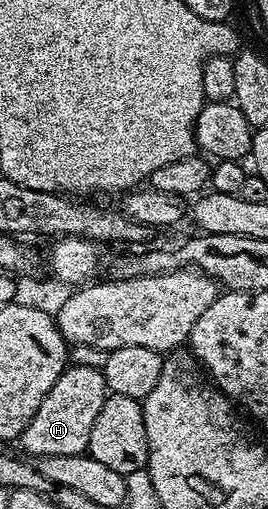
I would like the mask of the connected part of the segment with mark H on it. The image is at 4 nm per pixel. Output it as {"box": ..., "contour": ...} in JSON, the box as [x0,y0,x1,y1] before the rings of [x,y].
{"box":[18,364,108,459],"contour":[[[69,364],[61,377],[54,383],[54,387],[50,387],[50,391],[46,391],[46,399],[42,399],[42,407],[38,407],[38,411],[34,411],[30,423],[18,438],[19,444],[24,444],[25,451],[29,453],[27,456],[32,459],[49,457],[50,455],[69,457],[79,453],[87,454],[90,431],[94,431],[94,419],[98,419],[98,411],[102,410],[103,401],[108,395],[106,379],[101,370]]]}

